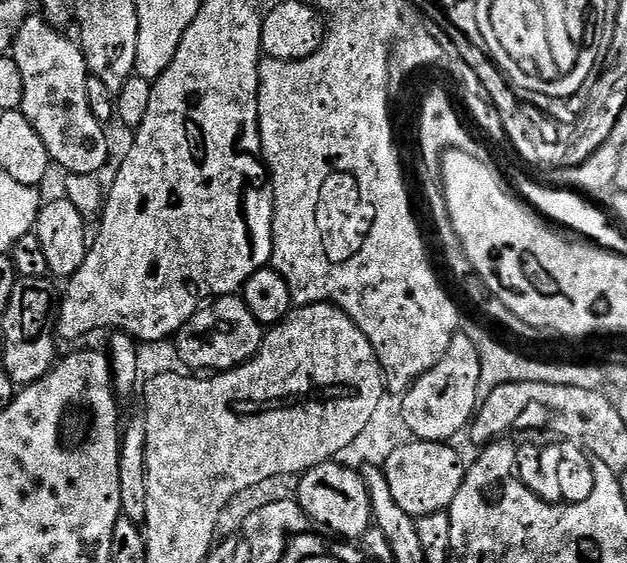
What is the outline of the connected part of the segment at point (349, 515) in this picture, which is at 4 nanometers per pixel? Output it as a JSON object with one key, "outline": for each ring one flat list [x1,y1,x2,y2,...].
{"outline":[[334,459,303,473,294,499,307,519,309,516,314,523,321,524,340,536,349,536,350,539,359,541,373,527,372,503,363,475,355,468,336,463]]}

